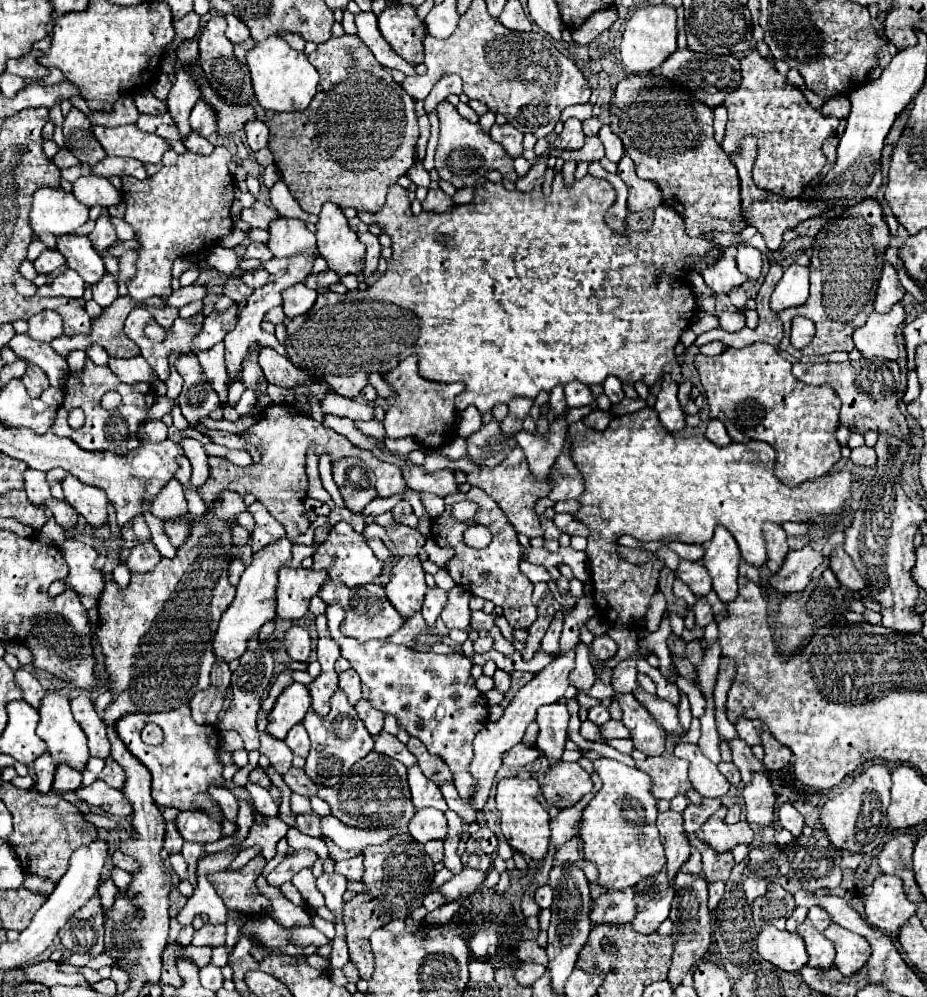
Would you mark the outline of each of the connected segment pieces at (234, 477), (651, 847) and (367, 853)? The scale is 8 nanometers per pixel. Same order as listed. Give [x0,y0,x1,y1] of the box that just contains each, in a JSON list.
[[198,404,406,540],[580,758,666,890],[342,840,434,980]]

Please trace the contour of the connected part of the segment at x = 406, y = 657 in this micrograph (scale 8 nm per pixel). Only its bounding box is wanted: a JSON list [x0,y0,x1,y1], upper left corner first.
[326,604,488,804]

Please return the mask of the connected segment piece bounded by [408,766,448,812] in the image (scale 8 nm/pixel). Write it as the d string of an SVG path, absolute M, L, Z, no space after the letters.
M412 766L408 770L408 784L410 784L410 792L412 792L412 802L416 808L432 806L442 812L448 810L440 788L420 772L420 766Z

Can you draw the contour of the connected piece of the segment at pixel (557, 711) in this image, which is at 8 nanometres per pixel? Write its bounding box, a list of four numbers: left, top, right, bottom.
[536,704,568,764]

